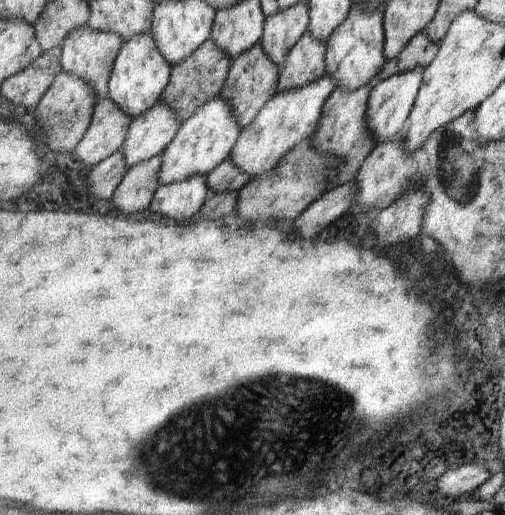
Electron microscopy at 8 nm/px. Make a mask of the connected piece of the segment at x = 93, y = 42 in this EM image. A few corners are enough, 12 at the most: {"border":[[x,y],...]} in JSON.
{"border":[[74,29],[62,47],[62,69],[92,85],[109,81],[123,41],[116,33]]}

